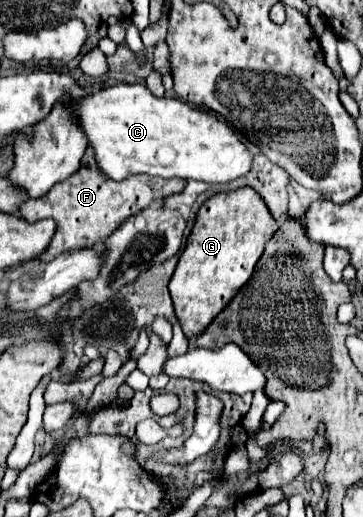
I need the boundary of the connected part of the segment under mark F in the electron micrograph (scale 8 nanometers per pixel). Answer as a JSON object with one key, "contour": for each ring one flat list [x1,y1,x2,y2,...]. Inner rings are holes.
{"contour":[[87,149,81,161,81,167,67,181,53,185,53,189,47,195,39,199,29,199,27,203,23,203,21,217,25,217,31,223,45,217,51,217,57,221,55,237,51,245,43,251,43,257,39,257,43,261,51,261,59,253,65,253,67,249,93,247,95,243,107,239,123,221,127,221,137,211,181,191,183,191,183,179,179,177,157,179,147,175,131,175,121,181,113,181,103,171,99,171,95,153]]}

